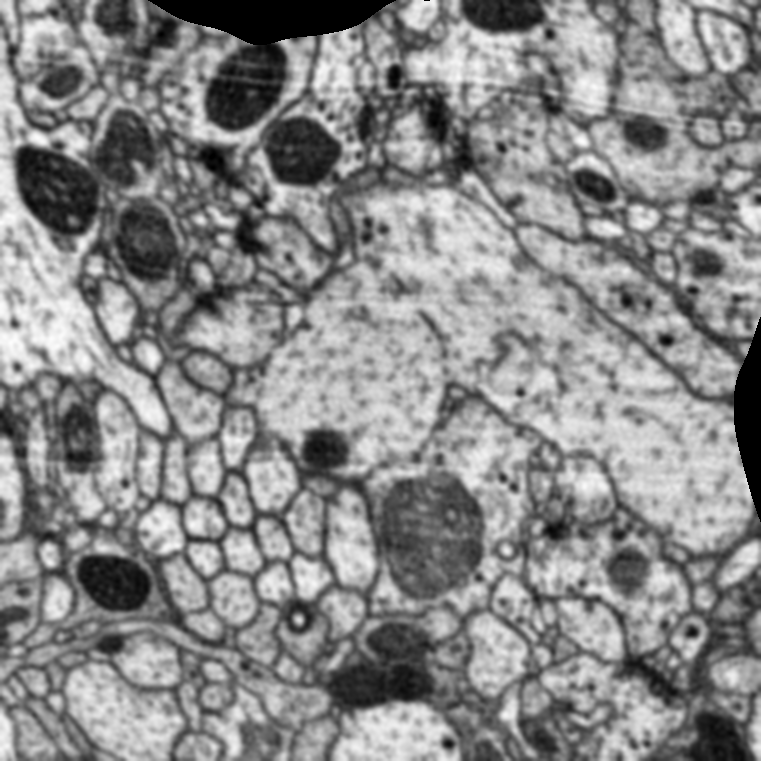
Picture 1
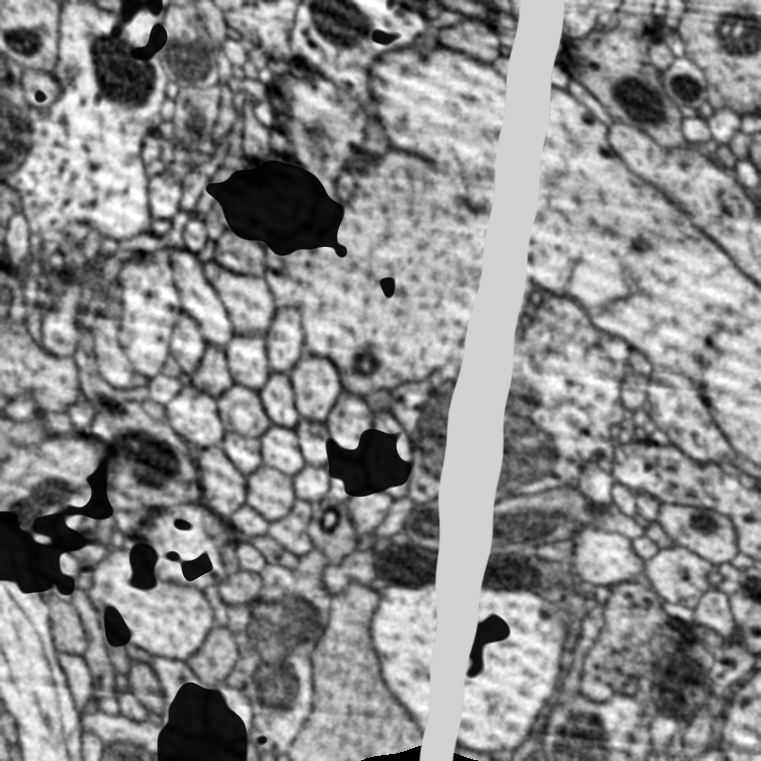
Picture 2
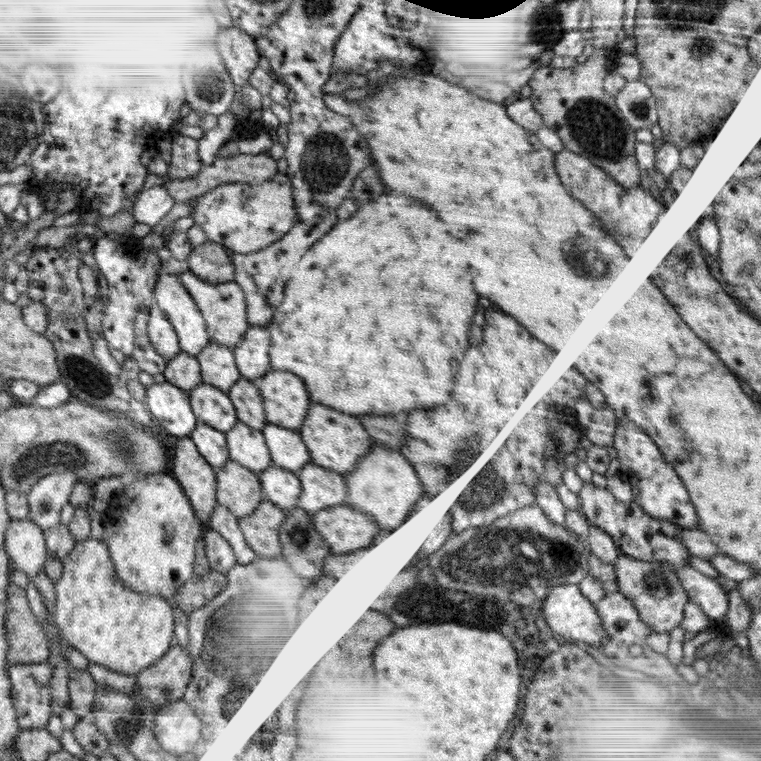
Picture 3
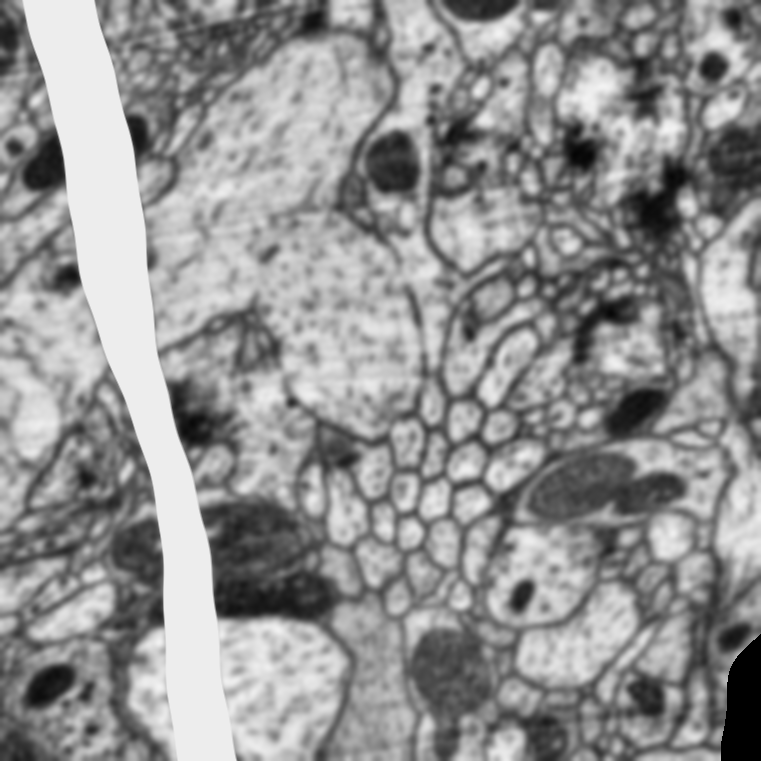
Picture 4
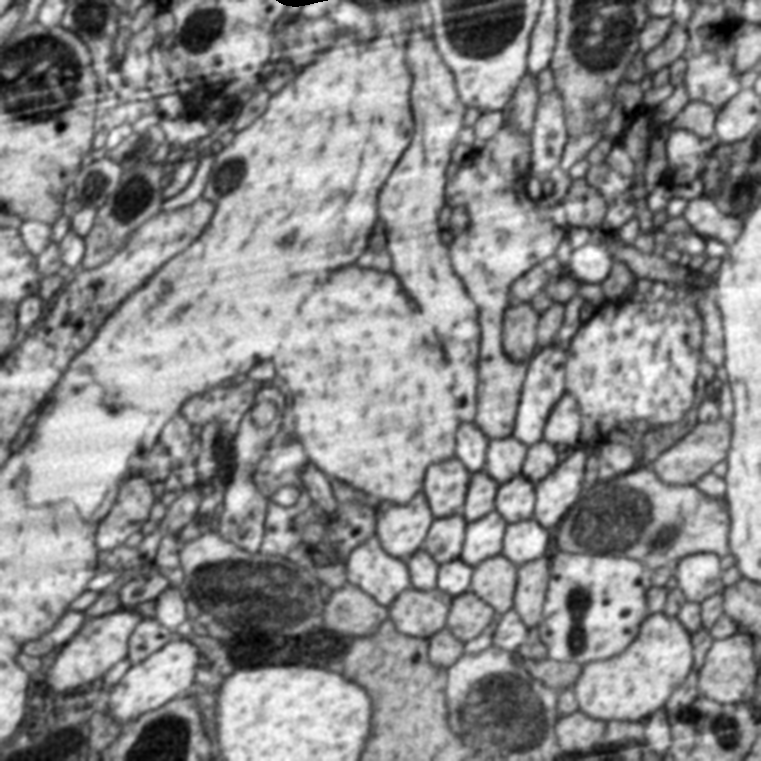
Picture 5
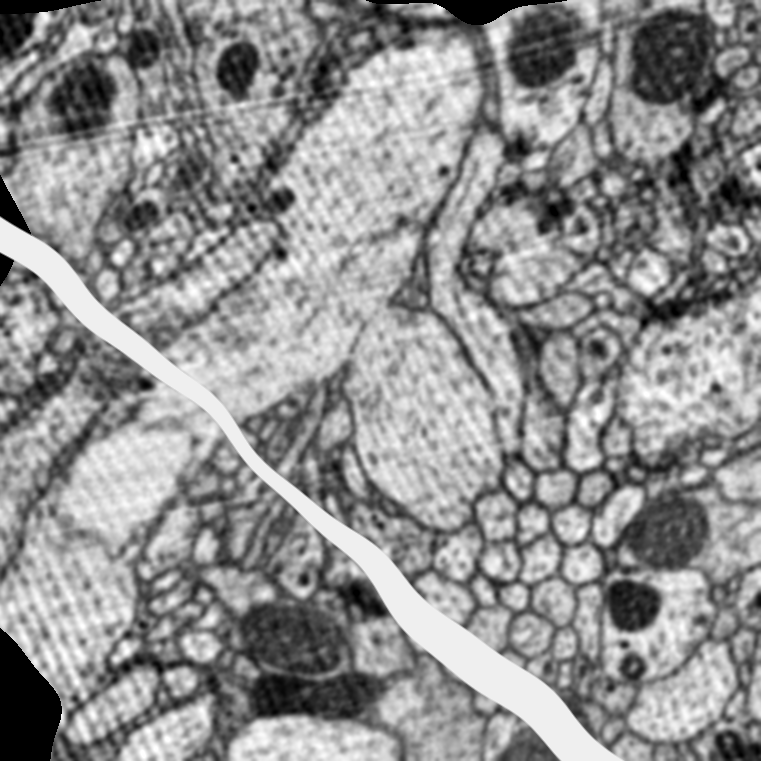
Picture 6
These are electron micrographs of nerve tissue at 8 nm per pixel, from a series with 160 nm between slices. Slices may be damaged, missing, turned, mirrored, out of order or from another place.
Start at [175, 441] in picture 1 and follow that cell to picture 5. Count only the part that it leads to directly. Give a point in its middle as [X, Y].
[542, 461]

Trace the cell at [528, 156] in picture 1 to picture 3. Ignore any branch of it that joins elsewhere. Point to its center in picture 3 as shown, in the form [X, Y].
[571, 99]

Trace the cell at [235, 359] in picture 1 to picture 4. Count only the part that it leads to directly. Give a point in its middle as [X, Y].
[470, 229]

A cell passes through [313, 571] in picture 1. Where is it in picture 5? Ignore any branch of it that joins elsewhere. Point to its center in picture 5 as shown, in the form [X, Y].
[425, 569]

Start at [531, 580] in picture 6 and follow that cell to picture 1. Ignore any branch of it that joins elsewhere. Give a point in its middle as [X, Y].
[240, 553]

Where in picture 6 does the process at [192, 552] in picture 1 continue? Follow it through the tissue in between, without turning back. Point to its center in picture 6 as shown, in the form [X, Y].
[582, 564]

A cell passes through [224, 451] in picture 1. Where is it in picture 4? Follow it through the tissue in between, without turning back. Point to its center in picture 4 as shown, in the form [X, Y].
[432, 406]

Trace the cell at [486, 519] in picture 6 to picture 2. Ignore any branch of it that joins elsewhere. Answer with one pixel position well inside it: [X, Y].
[315, 386]

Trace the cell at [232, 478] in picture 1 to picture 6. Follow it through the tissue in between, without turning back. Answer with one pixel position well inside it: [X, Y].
[533, 520]

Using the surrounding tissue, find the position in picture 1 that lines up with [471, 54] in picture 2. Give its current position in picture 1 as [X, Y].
[413, 163]

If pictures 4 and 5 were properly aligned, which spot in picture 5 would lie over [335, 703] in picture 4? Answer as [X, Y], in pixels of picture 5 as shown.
[369, 743]

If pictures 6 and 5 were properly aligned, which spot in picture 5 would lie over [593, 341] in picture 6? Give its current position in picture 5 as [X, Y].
[546, 326]

